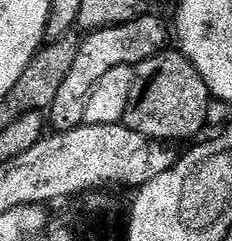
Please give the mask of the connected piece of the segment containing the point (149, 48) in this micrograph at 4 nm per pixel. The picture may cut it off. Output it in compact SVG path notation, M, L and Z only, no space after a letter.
M145 16L138 20L130 20L126 24L118 24L110 28L91 31L81 41L78 57L66 75L66 81L58 87L58 96L54 96L54 104L50 108L50 126L53 131L63 132L85 125L86 104L90 101L90 92L94 92L94 84L110 72L110 68L119 66L136 67L139 62L150 60L156 54L163 54L170 46L170 26L163 17Z

